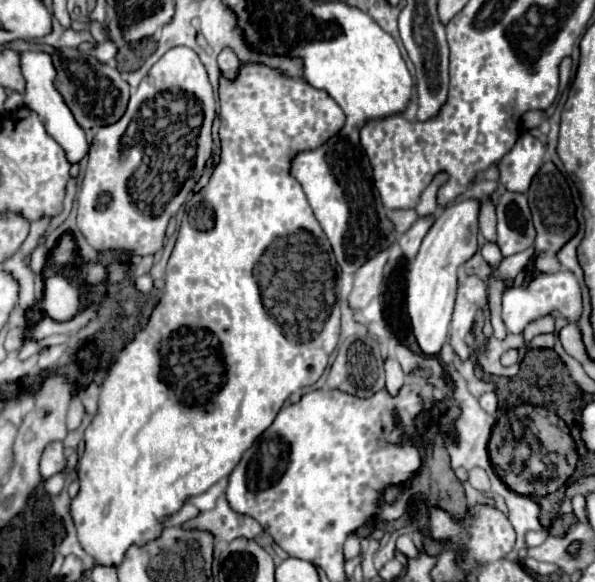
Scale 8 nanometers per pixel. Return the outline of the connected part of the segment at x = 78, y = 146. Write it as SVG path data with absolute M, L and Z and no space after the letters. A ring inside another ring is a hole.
M26 51L26 53L22 53L22 63L20 65L22 65L24 79L26 79L24 105L38 113L38 117L44 123L48 135L64 149L68 163L80 163L86 157L86 153L88 153L88 141L86 141L86 135L80 129L80 125L76 125L76 119L72 117L70 109L64 105L64 99L60 97L60 93L56 93L56 87L54 87L56 73L54 73L50 55L48 53Z

